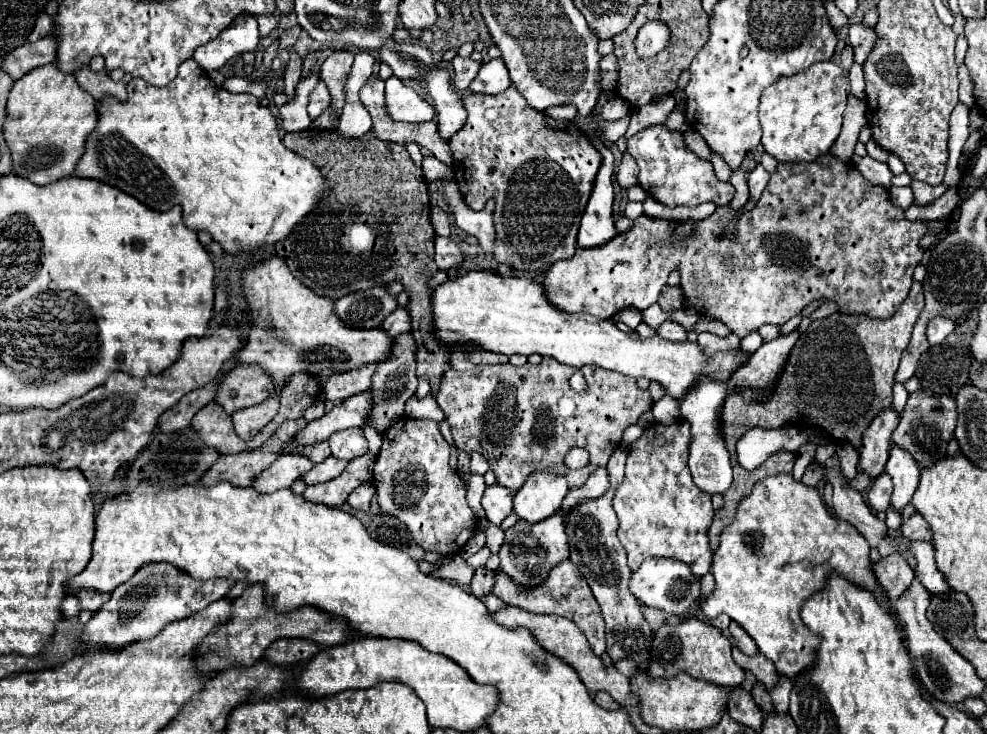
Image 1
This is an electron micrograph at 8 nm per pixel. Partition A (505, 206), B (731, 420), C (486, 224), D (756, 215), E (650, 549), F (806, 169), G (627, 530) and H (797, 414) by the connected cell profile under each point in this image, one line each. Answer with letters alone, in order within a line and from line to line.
A
B H
C
D F
E G

